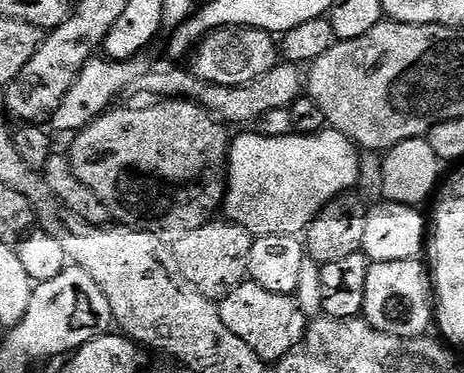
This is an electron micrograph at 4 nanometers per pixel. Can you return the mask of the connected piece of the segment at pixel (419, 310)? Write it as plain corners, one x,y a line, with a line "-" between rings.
415,258
372,263
367,276
367,296
363,317
379,332
387,332
387,336
419,338
428,335
429,325
432,327
435,322
435,302
431,297
431,274
426,263

